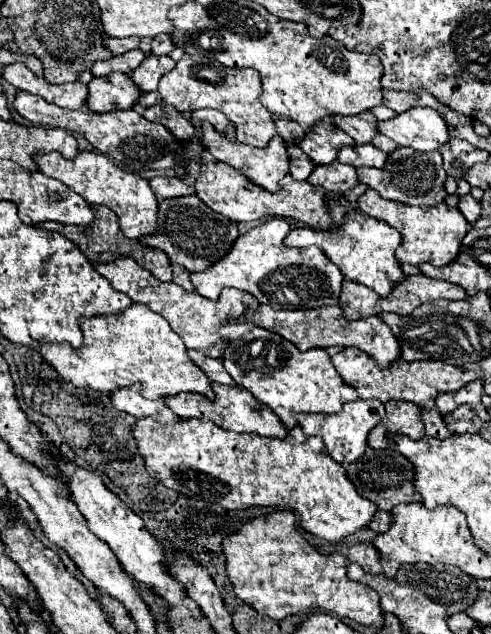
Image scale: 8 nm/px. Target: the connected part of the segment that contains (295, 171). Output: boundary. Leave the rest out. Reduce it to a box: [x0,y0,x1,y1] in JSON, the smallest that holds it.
[284,141,314,181]

